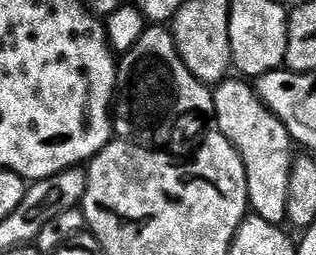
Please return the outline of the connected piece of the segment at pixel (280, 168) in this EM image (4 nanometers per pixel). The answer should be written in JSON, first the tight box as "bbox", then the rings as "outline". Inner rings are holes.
{"bbox":[212,79,295,226],"outline":[[[226,79],[213,89],[212,116],[217,117],[216,128],[233,144],[243,163],[247,175],[247,195],[249,196],[250,210],[267,223],[284,226],[287,221],[287,183],[291,183],[291,171],[295,160],[295,152],[293,153],[295,142],[289,136],[284,123],[261,102],[256,88],[248,80],[233,80]]]}

